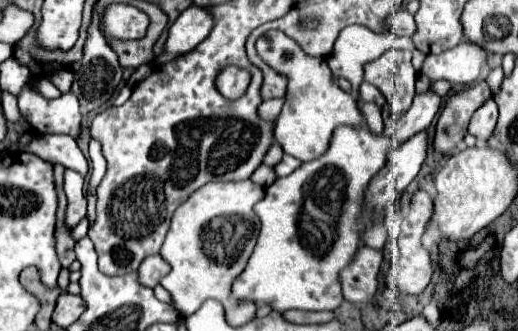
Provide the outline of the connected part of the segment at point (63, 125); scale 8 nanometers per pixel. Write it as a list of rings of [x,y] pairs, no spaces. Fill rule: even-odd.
[[[29,86],[23,88],[23,92],[19,94],[19,110],[23,114],[23,118],[33,124],[33,128],[39,134],[69,134],[75,140],[81,134],[81,112],[79,112],[79,102],[77,96],[73,92],[67,92],[63,96],[59,96],[57,100],[47,100],[41,94],[29,90]]]

